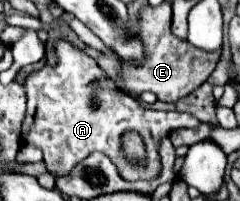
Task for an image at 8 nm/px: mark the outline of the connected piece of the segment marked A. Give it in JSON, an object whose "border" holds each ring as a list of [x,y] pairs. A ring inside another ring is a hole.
{"border":[[[61,39],[55,45],[55,51],[57,51],[57,65],[55,67],[45,65],[41,71],[31,73],[27,77],[27,81],[25,81],[27,115],[25,115],[23,125],[21,125],[21,137],[23,137],[23,143],[33,143],[35,147],[39,147],[43,151],[43,157],[45,157],[43,161],[47,165],[47,169],[51,173],[55,173],[57,177],[67,175],[73,169],[73,165],[83,161],[93,151],[101,151],[101,153],[109,155],[113,159],[113,163],[121,171],[137,171],[137,175],[157,175],[157,171],[159,171],[159,153],[157,153],[159,139],[163,135],[171,133],[171,131],[199,125],[197,117],[193,117],[191,113],[153,111],[153,109],[141,107],[141,103],[135,97],[131,97],[131,95],[123,93],[121,89],[117,89],[113,79],[109,79],[105,75],[105,71],[83,49],[75,47],[67,39]],[[127,131],[135,131],[135,133],[141,135],[141,139],[145,143],[145,151],[147,151],[145,165],[131,165],[131,161],[121,151],[121,137]]]}

